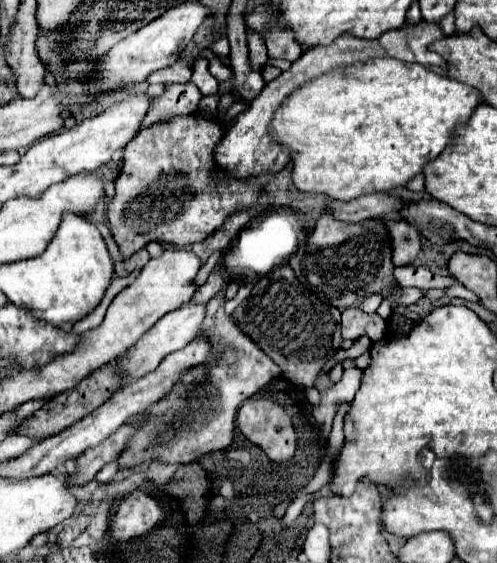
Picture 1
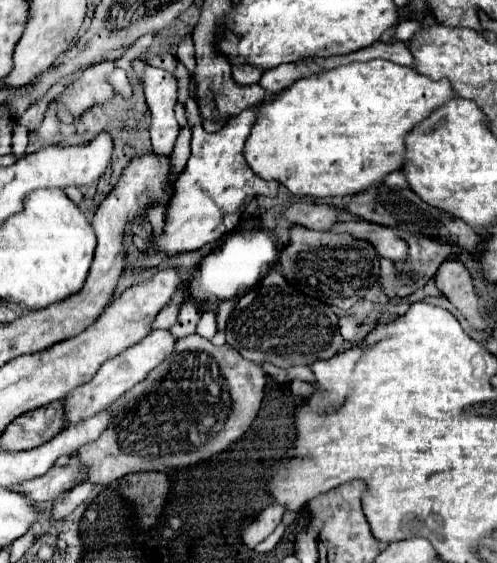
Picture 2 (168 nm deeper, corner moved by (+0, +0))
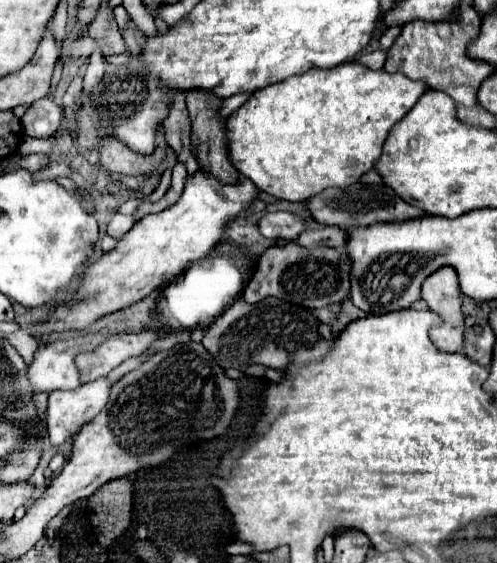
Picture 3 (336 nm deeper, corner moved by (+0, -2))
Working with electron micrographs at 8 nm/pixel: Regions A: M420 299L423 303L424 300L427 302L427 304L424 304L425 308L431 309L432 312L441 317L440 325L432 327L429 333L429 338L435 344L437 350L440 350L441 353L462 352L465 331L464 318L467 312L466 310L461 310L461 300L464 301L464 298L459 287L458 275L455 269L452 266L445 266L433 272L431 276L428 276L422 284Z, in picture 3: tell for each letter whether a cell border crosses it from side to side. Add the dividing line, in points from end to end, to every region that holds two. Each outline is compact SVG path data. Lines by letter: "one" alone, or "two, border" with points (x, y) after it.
A: one

